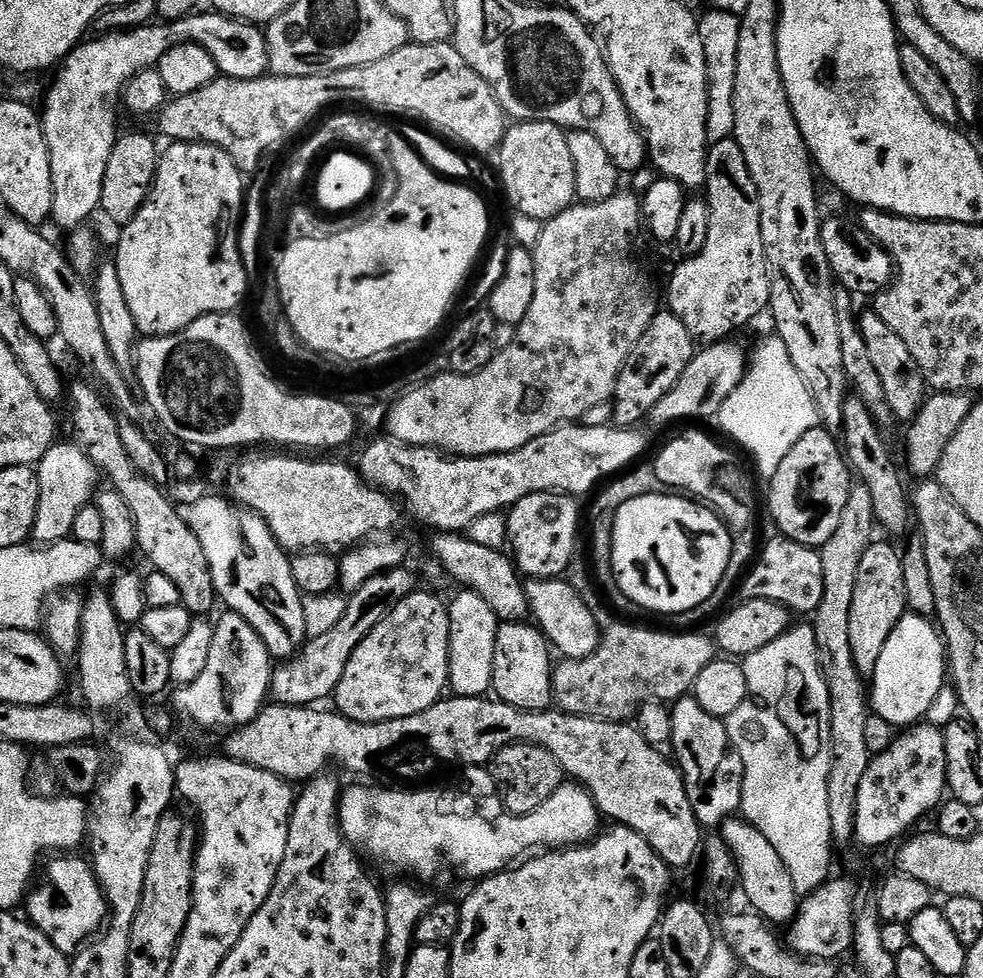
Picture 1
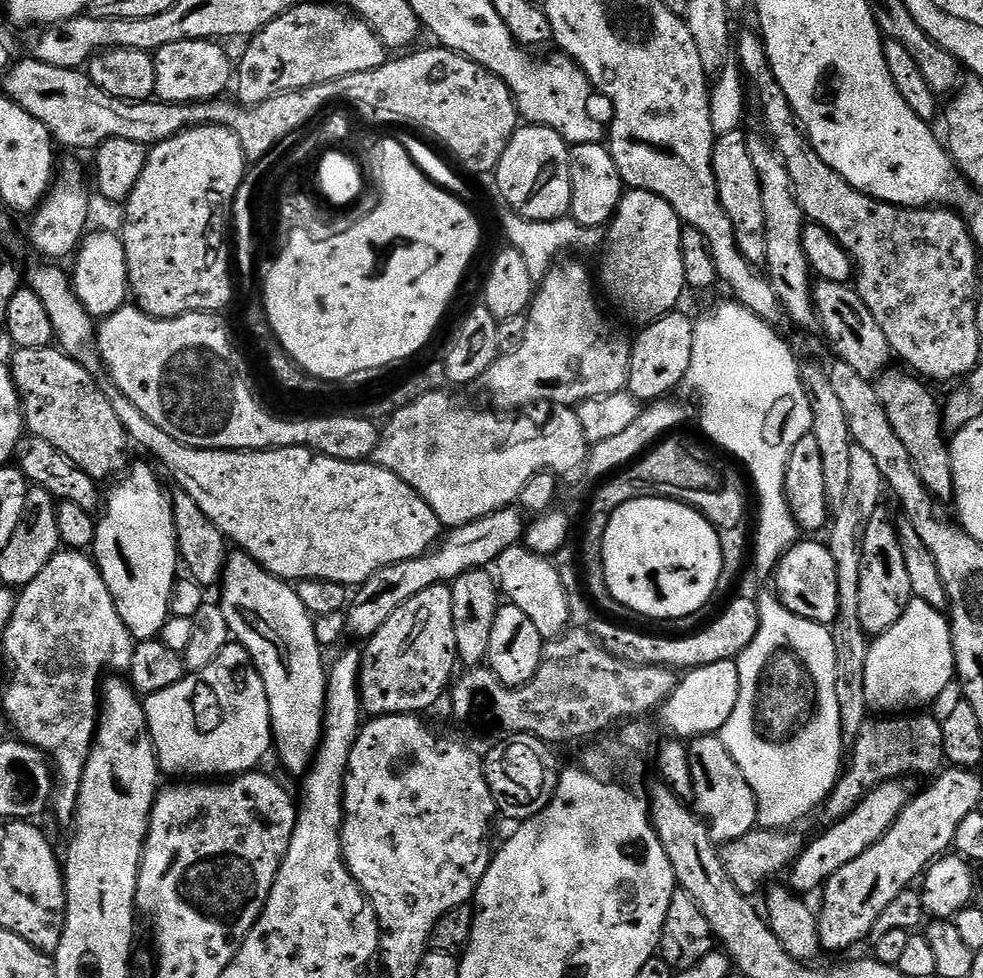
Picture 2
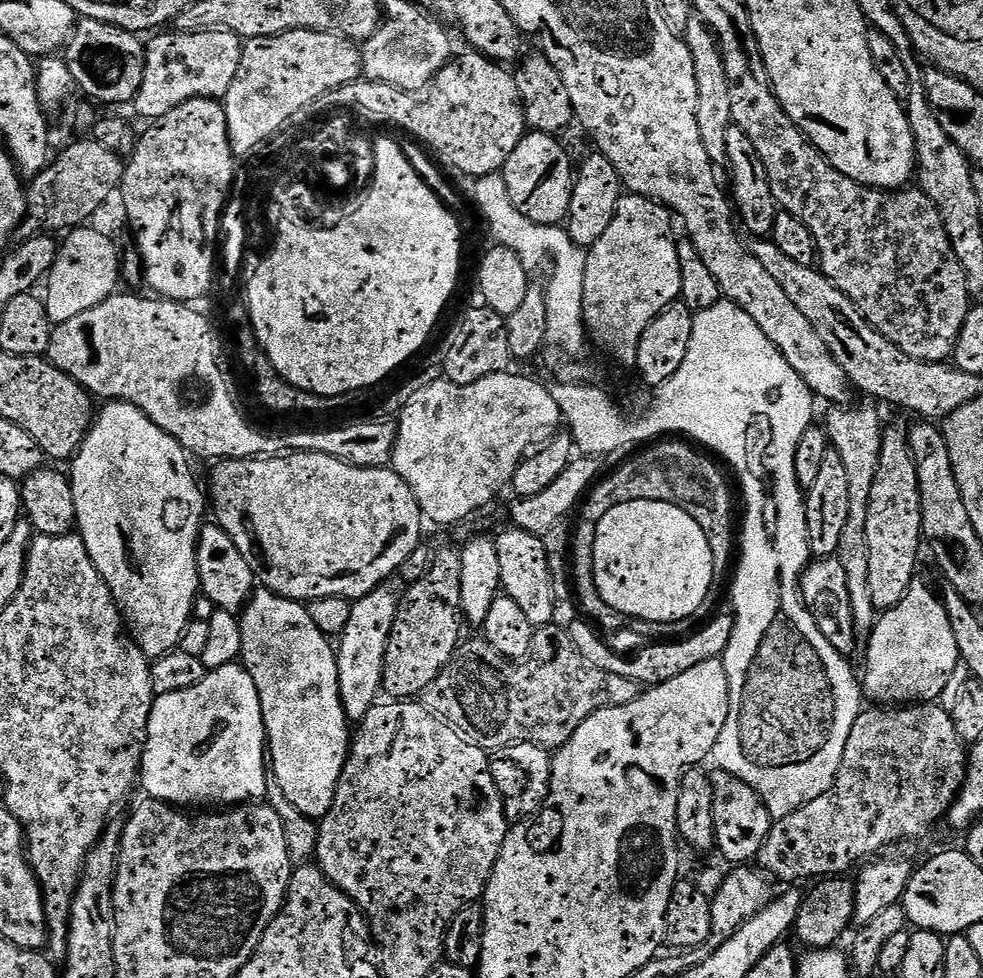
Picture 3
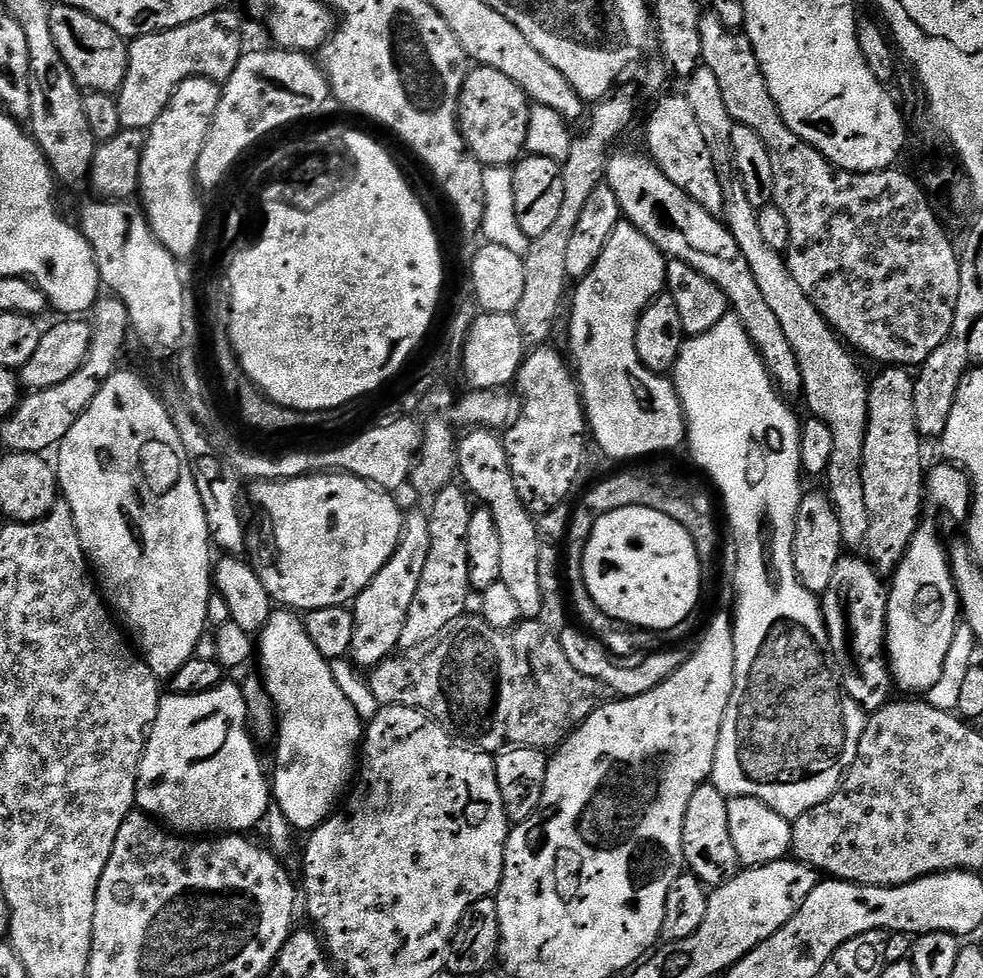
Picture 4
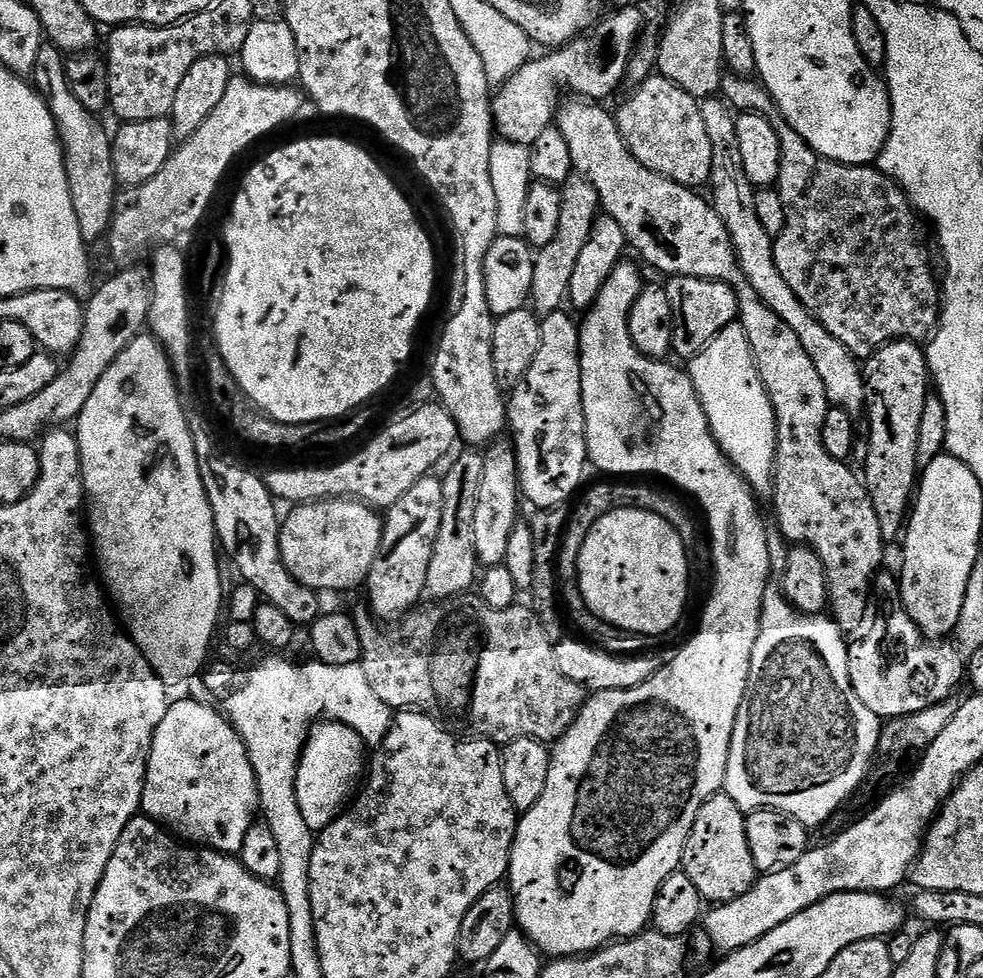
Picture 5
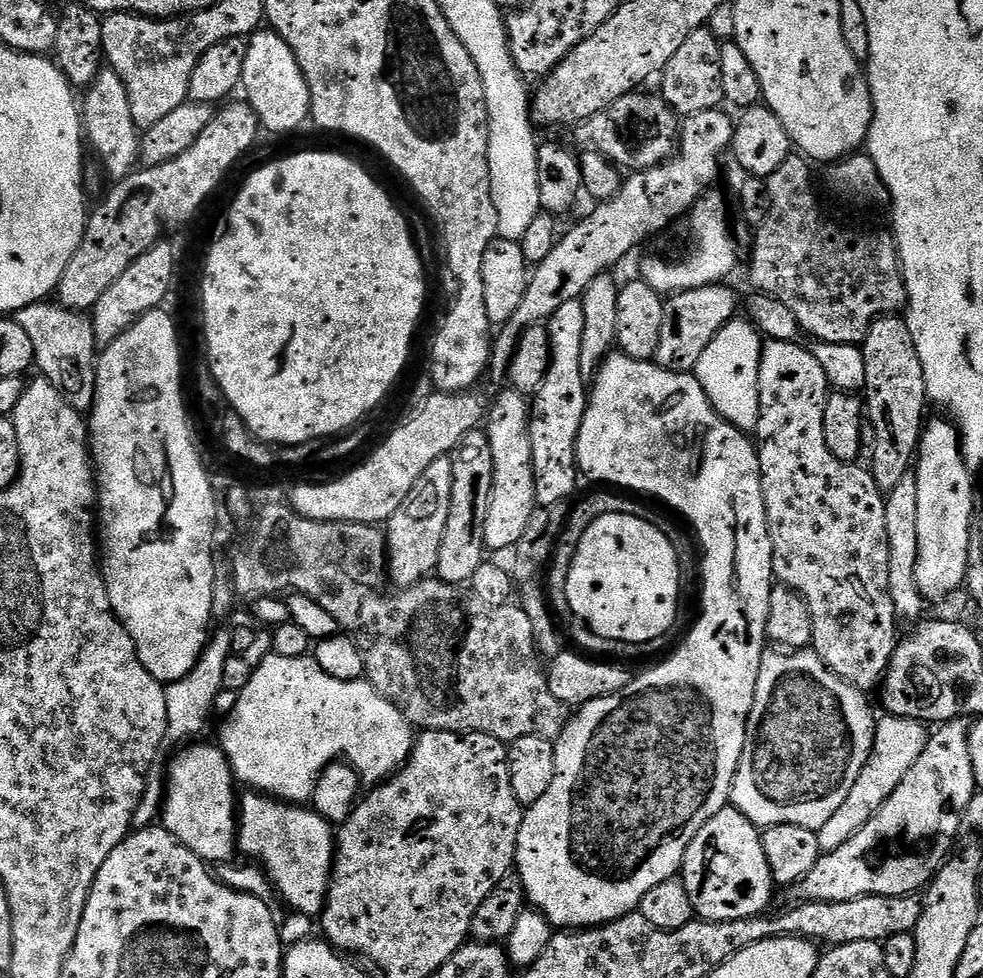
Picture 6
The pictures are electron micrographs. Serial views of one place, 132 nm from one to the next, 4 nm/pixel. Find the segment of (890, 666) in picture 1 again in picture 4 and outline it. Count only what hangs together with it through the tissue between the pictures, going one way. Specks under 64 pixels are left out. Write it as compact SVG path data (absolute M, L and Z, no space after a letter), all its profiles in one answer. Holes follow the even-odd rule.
M925 519L921 523L891 580L886 613L886 652L888 648L888 656L892 659L892 676L897 686L904 691L901 693L927 694L936 685L938 678L942 678L946 656L950 654L950 644L954 642L954 634L962 620L960 599L956 593L952 567L948 564L948 548L940 541L940 532L934 521Z

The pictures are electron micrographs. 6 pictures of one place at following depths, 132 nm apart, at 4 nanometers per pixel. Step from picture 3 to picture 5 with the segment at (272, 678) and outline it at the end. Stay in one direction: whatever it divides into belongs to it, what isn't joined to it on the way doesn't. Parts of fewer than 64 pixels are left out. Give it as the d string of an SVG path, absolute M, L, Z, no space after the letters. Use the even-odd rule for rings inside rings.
M339 722L313 724L296 771L298 810L302 810L302 818L306 818L306 826L311 828L313 833L320 833L323 828L330 826L330 822L337 820L349 801L357 795L366 776L364 751L364 740L350 726Z

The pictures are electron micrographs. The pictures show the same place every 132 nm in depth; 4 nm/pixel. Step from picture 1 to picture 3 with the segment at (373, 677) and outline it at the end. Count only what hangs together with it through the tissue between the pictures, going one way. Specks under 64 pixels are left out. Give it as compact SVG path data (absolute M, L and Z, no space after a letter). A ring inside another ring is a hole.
M444 548L435 553L421 580L407 585L408 593L399 597L400 609L386 646L383 691L393 701L408 702L419 697L452 661L462 643L462 562L457 549Z

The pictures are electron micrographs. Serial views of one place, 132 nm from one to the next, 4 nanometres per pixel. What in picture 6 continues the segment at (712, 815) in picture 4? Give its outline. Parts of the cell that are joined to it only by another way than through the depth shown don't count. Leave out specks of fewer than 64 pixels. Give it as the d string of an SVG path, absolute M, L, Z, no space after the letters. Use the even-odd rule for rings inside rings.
M731 806L718 810L714 818L694 834L694 842L684 855L682 879L686 886L686 894L690 894L690 906L699 919L718 922L734 922L735 920L749 920L755 916L765 915L769 911L768 903L772 900L774 885L770 874L770 862L766 862L766 850L762 850L760 837L761 829Z

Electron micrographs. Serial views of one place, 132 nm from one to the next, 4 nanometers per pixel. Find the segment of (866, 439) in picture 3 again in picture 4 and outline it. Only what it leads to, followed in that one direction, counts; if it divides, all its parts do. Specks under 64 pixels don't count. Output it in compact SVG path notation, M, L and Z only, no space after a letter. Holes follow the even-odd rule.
M725 175L723 181L723 217L728 229L734 234L746 262L750 262L750 270L758 282L758 290L762 290L762 298L766 298L770 310L778 314L778 322L782 322L782 330L786 330L786 338L790 338L790 346L800 359L800 373L804 378L802 394L808 398L808 408L812 411L809 413L815 419L826 422L834 434L834 454L830 456L826 473L826 491L832 497L842 526L842 542L848 550L863 549L870 534L870 510L866 510L866 490L862 478L862 458L868 433L869 381L864 381L856 365L857 357L849 351L845 341L813 306L802 286L794 282L785 257L766 246L762 226L758 226L758 209L752 205L750 198L746 198L741 177Z

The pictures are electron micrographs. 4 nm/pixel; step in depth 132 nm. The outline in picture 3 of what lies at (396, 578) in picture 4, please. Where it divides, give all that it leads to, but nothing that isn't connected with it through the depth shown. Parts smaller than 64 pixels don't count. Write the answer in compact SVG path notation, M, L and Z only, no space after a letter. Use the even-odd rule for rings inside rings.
M388 586L376 588L360 600L352 601L350 623L338 638L336 648L340 697L349 721L364 720L366 714L370 714L372 707L381 699L386 666L386 646L390 642L390 634L394 630L399 609L400 601L397 593L392 593Z

